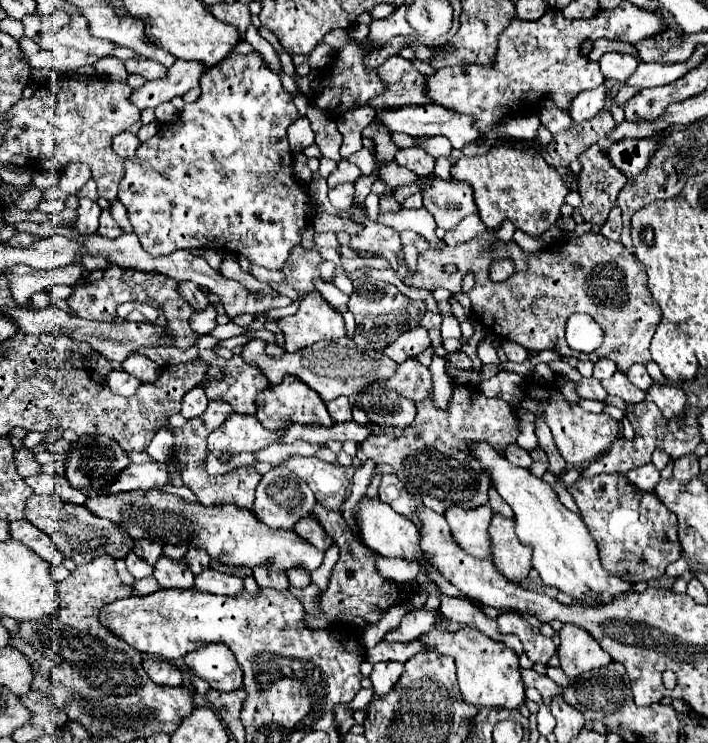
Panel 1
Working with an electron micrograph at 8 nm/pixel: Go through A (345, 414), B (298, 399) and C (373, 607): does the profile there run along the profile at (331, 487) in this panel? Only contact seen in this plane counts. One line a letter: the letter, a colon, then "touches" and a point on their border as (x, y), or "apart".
A: apart
B: apart
C: touches (327, 508)

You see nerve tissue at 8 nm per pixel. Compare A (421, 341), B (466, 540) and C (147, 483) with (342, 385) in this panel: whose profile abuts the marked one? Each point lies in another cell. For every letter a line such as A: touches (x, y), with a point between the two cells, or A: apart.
A: touches (389, 358)
B: apart
C: apart

